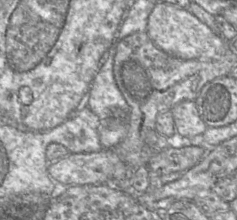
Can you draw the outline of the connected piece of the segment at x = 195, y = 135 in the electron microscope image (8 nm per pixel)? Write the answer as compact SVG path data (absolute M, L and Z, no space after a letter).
M195 100L179 102L171 109L171 113L179 141L196 142L207 129Z

